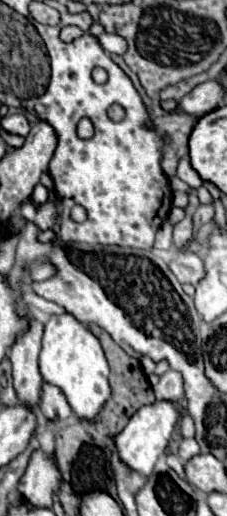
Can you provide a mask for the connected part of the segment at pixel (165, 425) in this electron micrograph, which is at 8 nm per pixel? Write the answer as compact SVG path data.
M155 400L153 404L141 406L131 416L125 430L115 436L115 446L119 450L119 456L123 458L123 462L131 470L135 470L135 472L139 472L143 476L151 474L157 458L165 452L167 442L171 440L171 434L173 434L177 422L179 422L179 408L177 408L177 404L173 400Z

